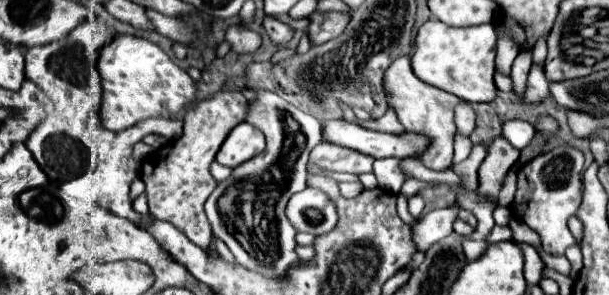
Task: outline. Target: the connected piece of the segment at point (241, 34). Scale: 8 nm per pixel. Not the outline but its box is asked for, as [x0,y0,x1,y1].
[226,25,260,53]

